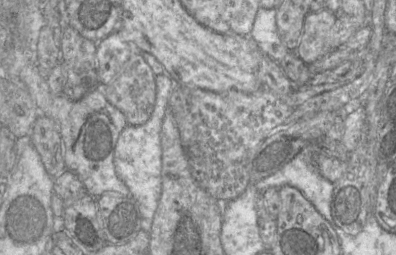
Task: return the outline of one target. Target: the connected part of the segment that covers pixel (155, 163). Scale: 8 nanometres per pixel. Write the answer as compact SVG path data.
M166 73L156 75L156 102L150 119L143 125L127 125L118 137L114 151L114 167L119 178L129 188L141 214L141 228L150 233L152 222L162 193L161 128L169 97L174 87L173 79Z

